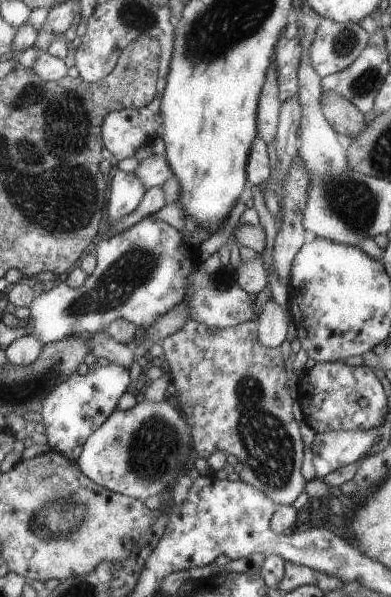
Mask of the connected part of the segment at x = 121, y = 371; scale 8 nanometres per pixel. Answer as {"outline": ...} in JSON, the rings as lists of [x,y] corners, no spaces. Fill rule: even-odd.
{"outline":[[[108,364],[105,367],[92,367],[85,375],[74,373],[66,383],[56,385],[44,399],[42,409],[38,413],[39,425],[49,438],[49,447],[54,451],[72,458],[72,453],[78,445],[84,445],[88,437],[100,427],[112,413],[118,397],[128,387],[128,367]]]}

